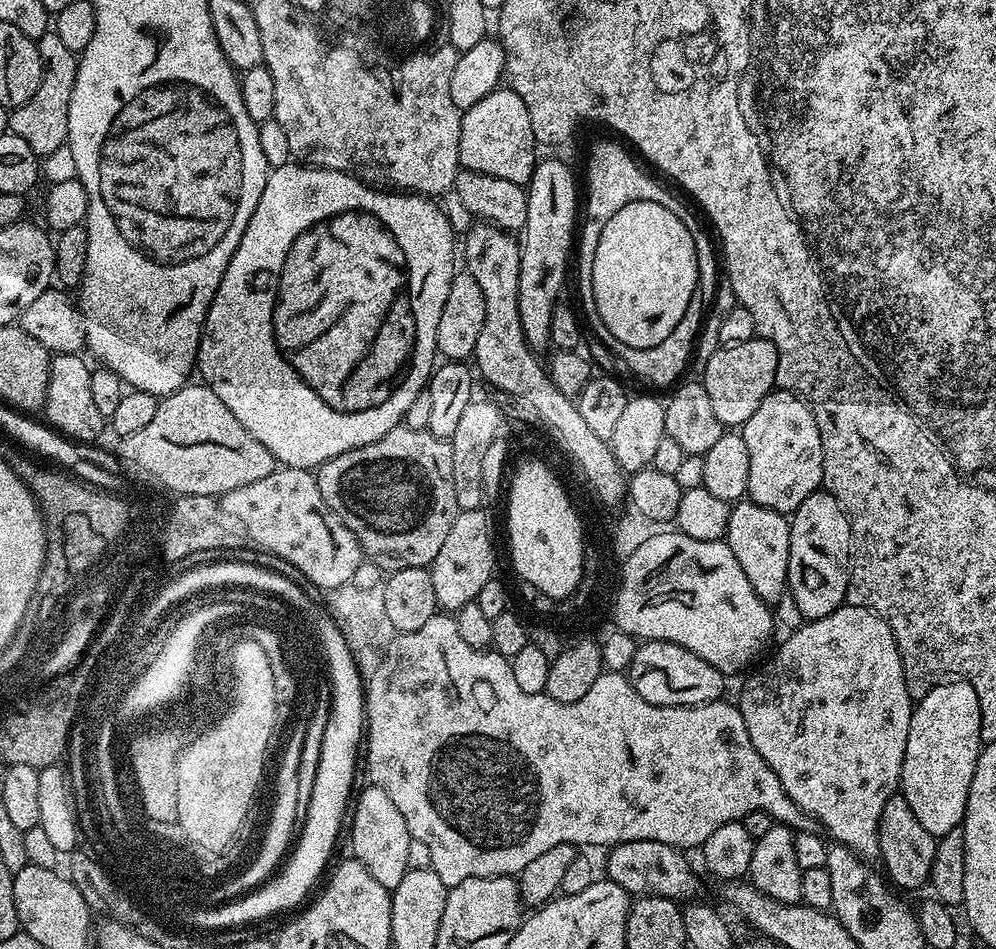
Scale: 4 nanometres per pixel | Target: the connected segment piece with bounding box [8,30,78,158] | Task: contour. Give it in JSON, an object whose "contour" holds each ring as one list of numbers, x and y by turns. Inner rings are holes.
{"contour":[[49,30,39,37,40,57,44,63,42,82,38,90,34,90,34,98,22,106,11,109,8,117,9,129,18,138,34,150,41,158,52,156,63,149,68,143,68,119,70,118,70,94,74,94,74,78,76,77,77,53,70,49,58,38,54,30]]}

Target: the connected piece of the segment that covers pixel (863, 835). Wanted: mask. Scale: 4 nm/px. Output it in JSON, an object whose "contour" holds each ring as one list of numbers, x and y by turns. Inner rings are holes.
{"contour":[[845,603,835,608,826,618,801,623,796,631,787,633,783,638,785,640,777,646,776,653,745,682,744,689,740,692,738,707,742,714,742,722,746,722,746,734,750,734,750,742,754,742,754,750,762,754,766,766,770,766,770,770,778,774,778,782,782,782,782,790,786,790,786,794,790,794,793,802,803,812,807,812,817,825,821,824,819,827,829,837,832,835,831,839,835,843,842,844,851,852,857,852,859,856,865,858,879,857,878,826,886,802,891,796,897,795,900,786,902,758,906,754,906,734,910,734,910,718,914,707,913,698,906,690,904,663,900,657,894,634,877,612]]}

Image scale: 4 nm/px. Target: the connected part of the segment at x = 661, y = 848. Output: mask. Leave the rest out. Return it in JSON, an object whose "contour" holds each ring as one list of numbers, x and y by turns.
{"contour":[[635,840,611,845,607,852,607,879,622,886,633,897,661,896,677,902,688,902,700,888,687,858,684,857,687,855,681,849,671,848,669,844,653,840]]}

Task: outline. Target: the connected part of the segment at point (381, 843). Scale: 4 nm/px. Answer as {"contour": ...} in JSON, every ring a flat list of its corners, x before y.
{"contour":[[367,786,354,800,354,807,350,812,350,824,352,820,352,852,354,859,366,866,382,886,389,890,396,888,398,882,402,882,404,873,408,871,409,866,406,862,412,836,408,833,406,818,398,814,398,806,394,806,390,794,379,786]]}

